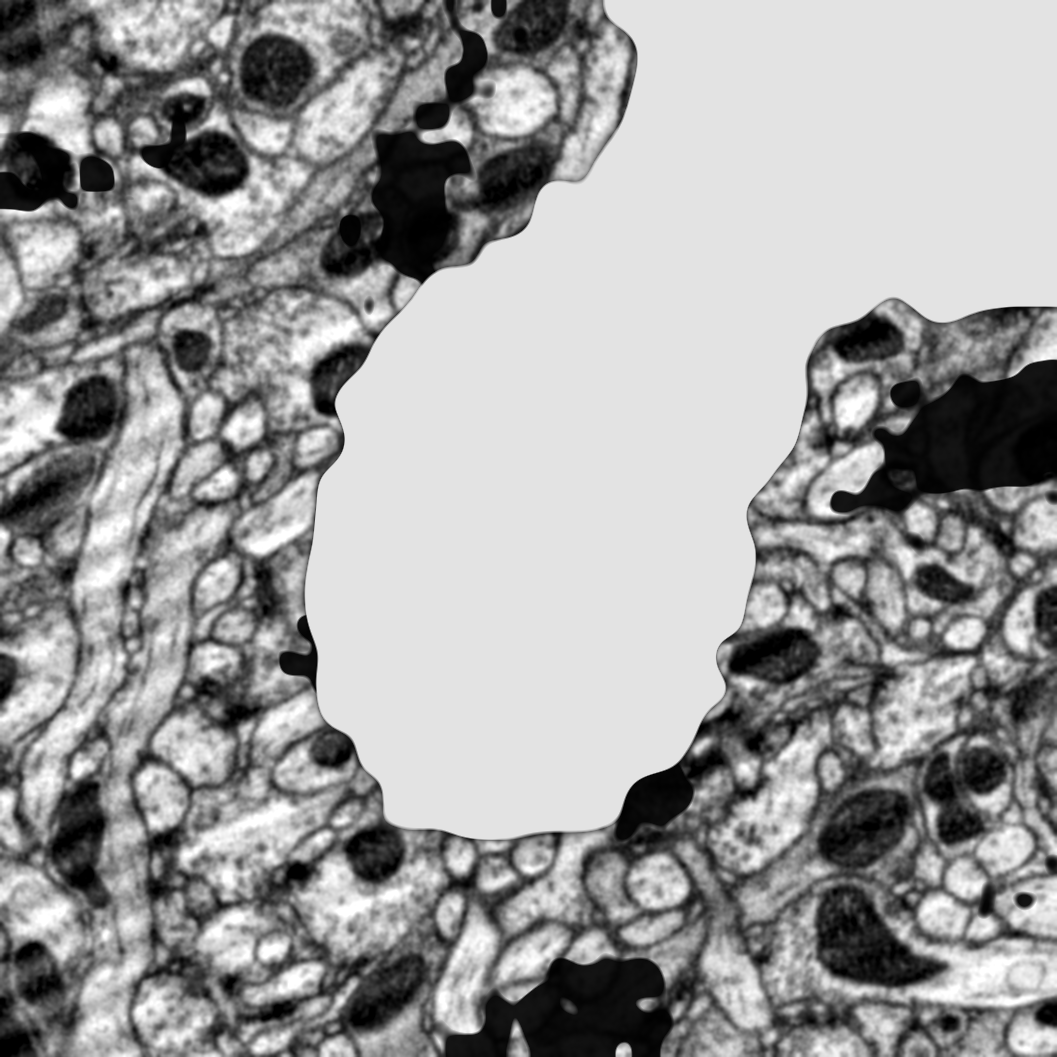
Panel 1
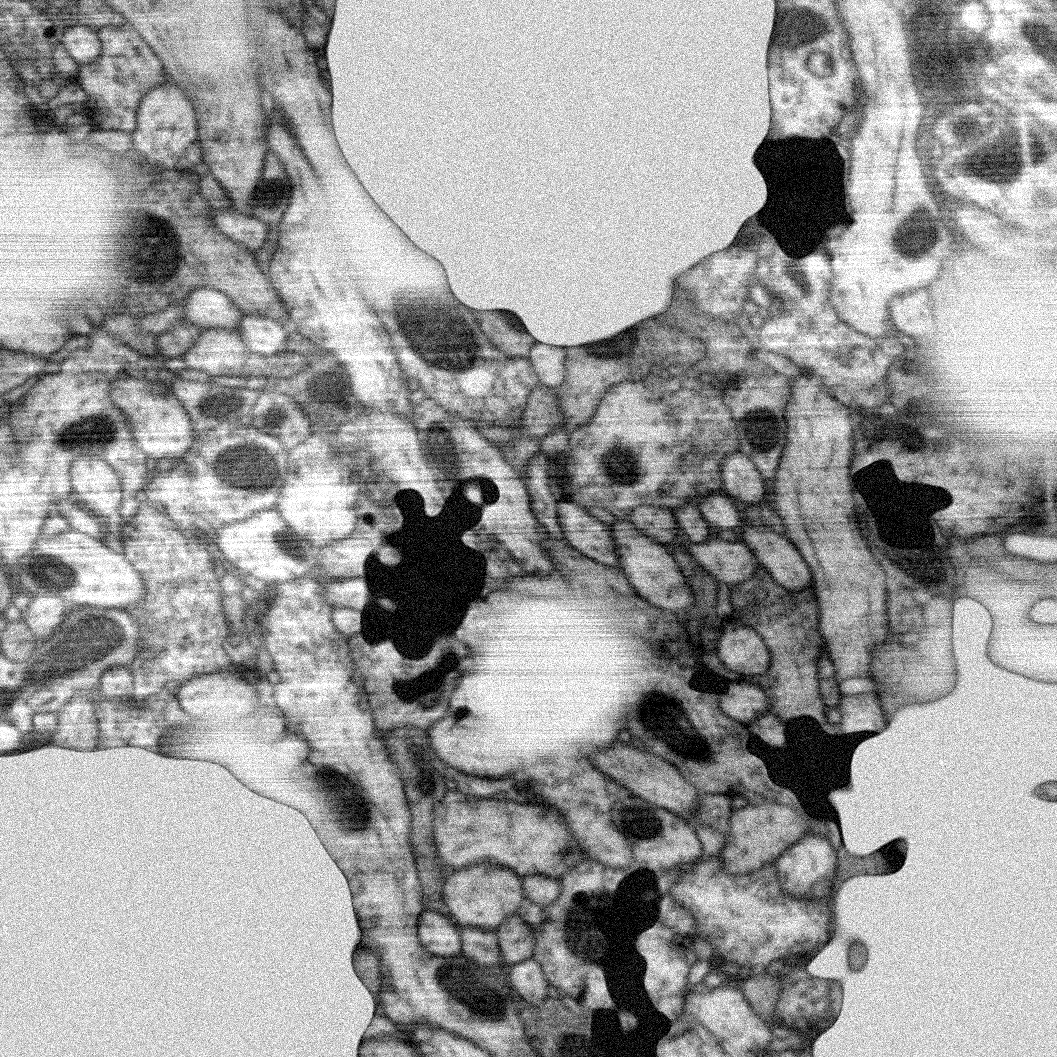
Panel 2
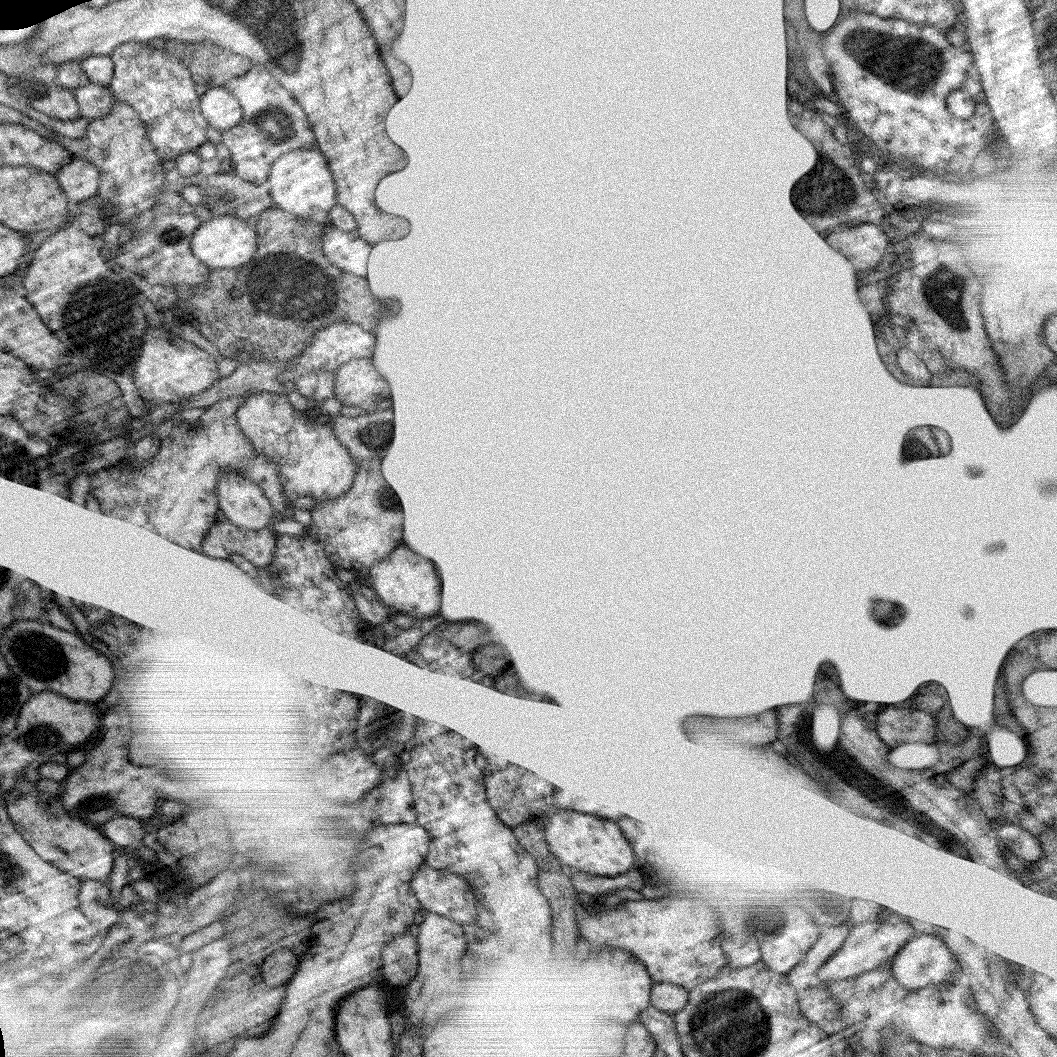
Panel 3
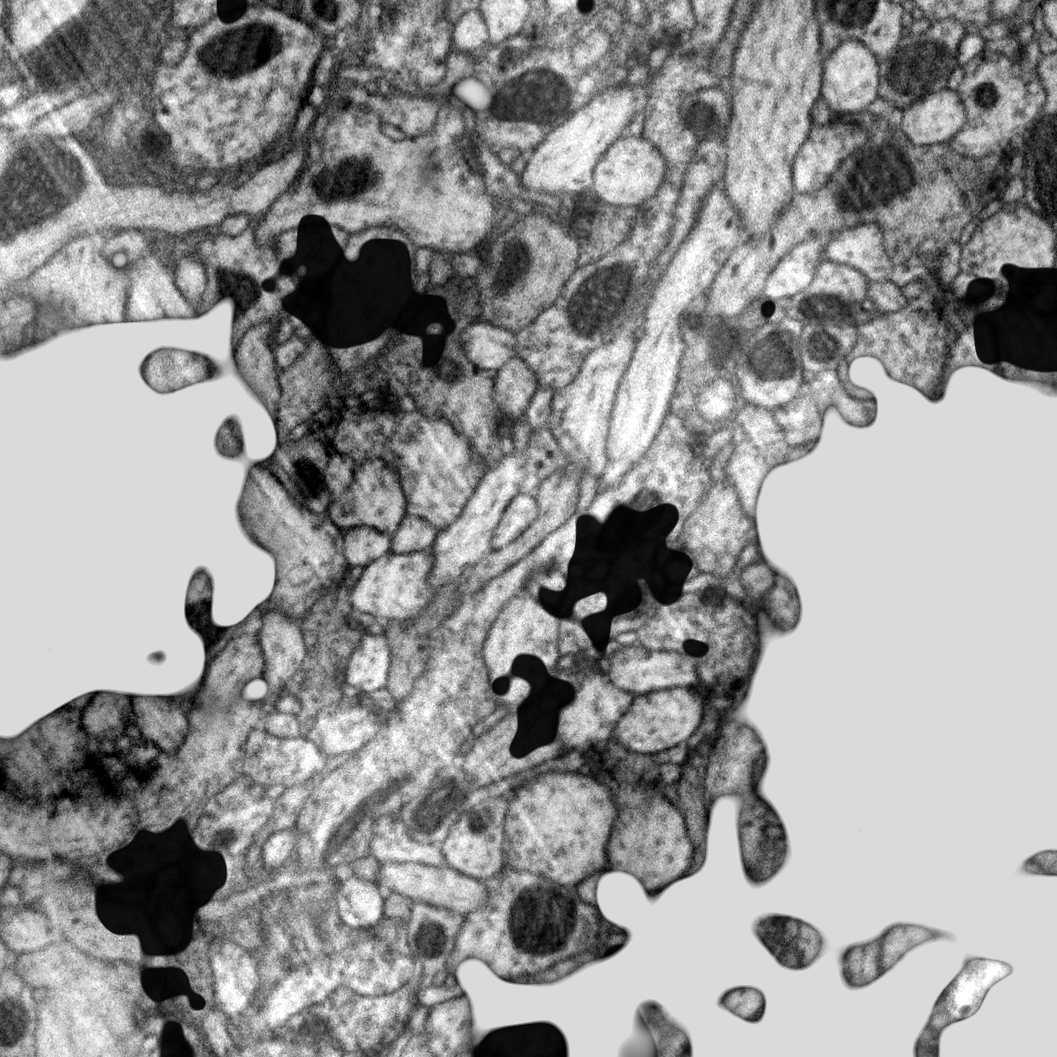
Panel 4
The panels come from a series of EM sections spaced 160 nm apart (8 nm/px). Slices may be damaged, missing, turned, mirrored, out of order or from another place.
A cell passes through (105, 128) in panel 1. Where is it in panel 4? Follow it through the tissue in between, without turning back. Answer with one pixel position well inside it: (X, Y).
(189, 275)

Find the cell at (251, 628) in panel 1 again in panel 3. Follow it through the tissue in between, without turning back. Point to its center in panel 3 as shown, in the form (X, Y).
(908, 730)

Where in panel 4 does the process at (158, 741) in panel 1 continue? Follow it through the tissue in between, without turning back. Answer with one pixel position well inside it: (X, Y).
(440, 887)

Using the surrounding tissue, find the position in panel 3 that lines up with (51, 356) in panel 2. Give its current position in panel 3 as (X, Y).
(202, 395)

